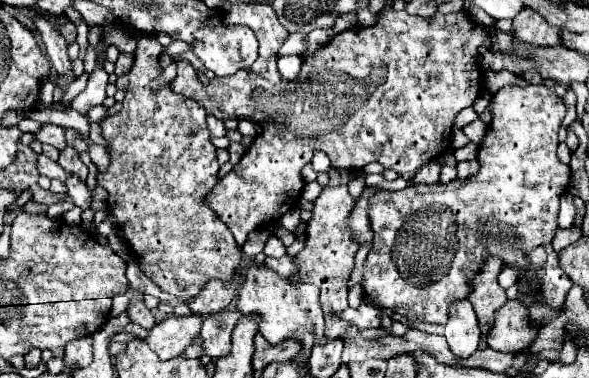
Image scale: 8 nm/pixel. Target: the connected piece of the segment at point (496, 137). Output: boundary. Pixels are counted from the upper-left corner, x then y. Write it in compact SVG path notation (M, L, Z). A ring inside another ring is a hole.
M528 85L528 87L502 87L490 101L490 107L492 107L492 113L494 113L494 119L480 143L480 149L478 149L478 159L480 159L480 173L474 175L474 177L468 177L468 179L454 179L450 181L448 185L442 185L438 187L436 185L408 185L406 189L402 191L378 191L372 199L370 199L370 223L372 223L372 229L374 229L374 249L368 253L368 259L366 259L366 271L364 271L364 279L362 279L362 285L364 285L364 291L368 295L370 301L374 301L374 305L382 307L382 309L392 309L394 313L398 315L404 315L408 321L426 321L431 324L446 324L446 317L448 317L448 305L454 301L454 299L462 299L470 293L468 289L468 281L470 277L480 269L484 257L488 255L496 255L504 261L504 265L514 265L514 267L520 267L524 271L518 276L518 282L525 280L527 275L535 274L537 279L542 281L542 299L532 299L532 297L522 297L522 295L516 295L514 299L508 299L506 305L497 311L497 315L494 319L494 327L486 336L486 342L490 348L500 349L500 351L524 351L529 348L534 339L538 335L538 329L528 329L530 327L542 327L545 325L545 319L548 316L548 305L550 307L556 307L560 309L560 305L564 303L566 299L566 293L570 291L572 287L572 281L570 277L566 277L566 273L558 267L558 255L554 253L552 249L552 239L556 235L556 219L558 219L558 209L560 209L560 197L562 197L562 189L566 191L566 187L570 185L572 181L572 169L570 165L564 165L560 159L558 159L558 153L556 153L556 147L558 147L558 129L562 125L562 119L564 119L564 113L566 113L566 107L562 103L560 97L554 95L552 89L548 89L546 85ZM510 233L516 233L516 237L510 241Z

